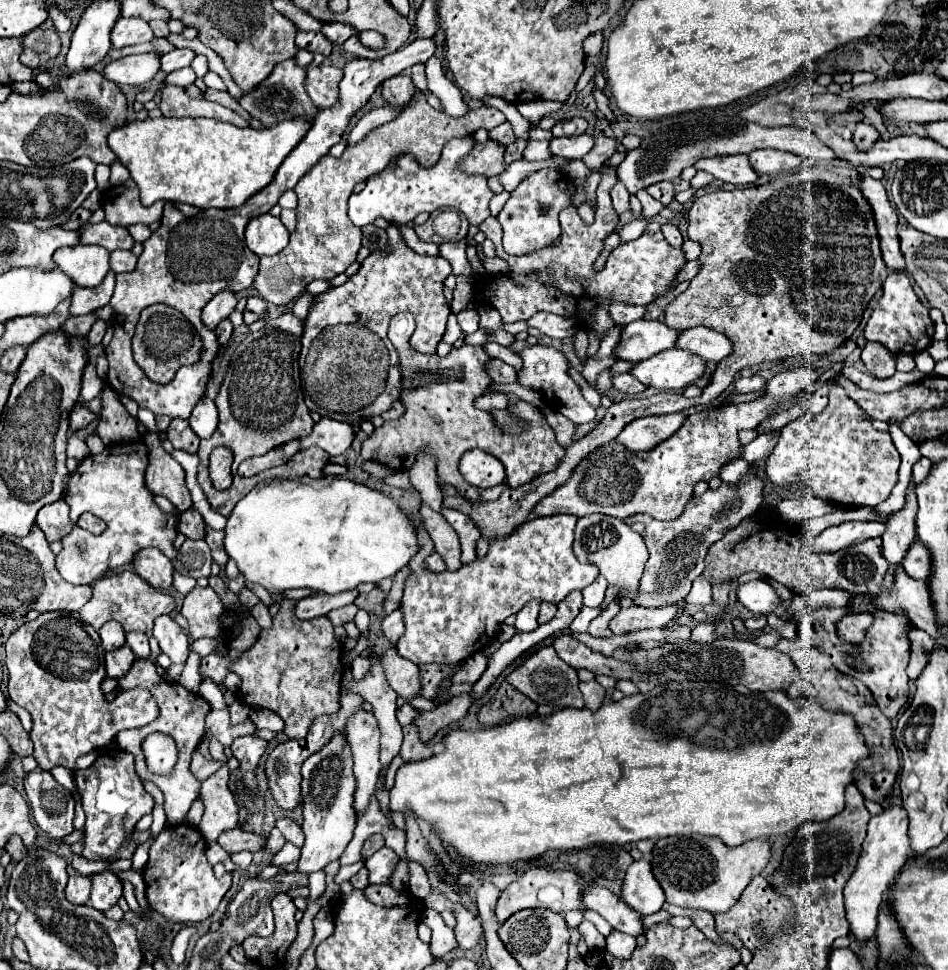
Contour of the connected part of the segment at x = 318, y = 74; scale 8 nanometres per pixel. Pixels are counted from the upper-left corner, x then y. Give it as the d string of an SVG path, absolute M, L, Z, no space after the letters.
M308 65L306 67L306 91L316 107L326 109L338 101L338 79L342 69L332 65Z

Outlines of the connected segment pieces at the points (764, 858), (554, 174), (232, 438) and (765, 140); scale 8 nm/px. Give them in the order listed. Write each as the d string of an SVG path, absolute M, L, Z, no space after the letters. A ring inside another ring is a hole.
M702 835L658 839L650 857L652 873L664 889L668 903L706 911L726 911L726 907L732 907L750 879L758 875L768 861L768 841L754 839L742 843L740 847L726 847L720 839Z
M540 169L530 173L522 183L512 191L512 197L506 201L506 207L498 213L502 225L504 251L510 255L526 255L530 251L550 245L562 231L558 213L572 205L572 195L568 193L570 177L560 169Z
M292 311L282 313L276 319L266 319L264 329L250 333L230 355L230 365L226 369L224 381L216 395L216 407L220 413L218 429L212 439L200 441L198 457L198 483L204 489L204 495L214 511L228 517L236 503L246 497L262 477L240 477L236 473L238 465L254 455L264 455L274 447L280 447L292 439L302 439L312 433L314 421L304 403L302 385L300 385L300 341L302 341L304 319L298 319ZM214 447L228 447L234 451L232 474L233 482L230 489L216 491L208 477L208 455Z
M706 111L694 113L694 119L686 125L672 125L658 129L650 137L644 137L638 149L628 151L626 159L618 165L618 179L626 185L630 193L636 193L642 187L650 187L658 181L676 179L684 167L694 165L704 157L718 155L734 155L734 153L750 153L754 149L780 149L788 153L796 153L802 159L814 161L830 161L836 159L836 153L826 147L812 131L800 127L762 127L758 123L744 121L740 117L714 117Z

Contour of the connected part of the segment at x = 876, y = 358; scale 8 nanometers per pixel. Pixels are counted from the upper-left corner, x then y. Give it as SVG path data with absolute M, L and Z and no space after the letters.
M866 343L862 349L862 361L866 369L878 379L886 379L896 373L896 359L880 343Z

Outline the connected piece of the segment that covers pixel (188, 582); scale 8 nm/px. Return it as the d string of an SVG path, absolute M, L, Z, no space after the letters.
M174 573L174 589L178 591L178 593L182 593L182 595L186 595L188 591L192 591L194 589L194 585L196 585L196 579L190 579L190 577L184 577L184 575L180 575L180 573Z

